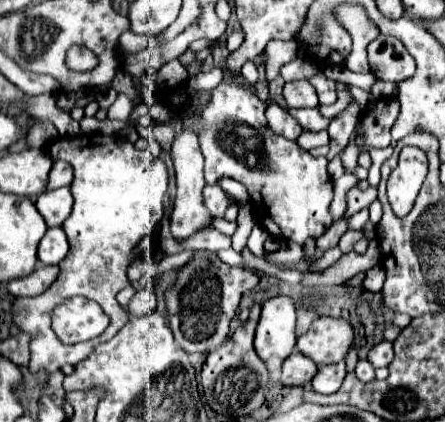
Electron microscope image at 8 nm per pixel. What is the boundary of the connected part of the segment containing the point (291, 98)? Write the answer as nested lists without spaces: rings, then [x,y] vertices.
[[[295,80],[287,82],[283,88],[283,96],[289,108],[317,108],[317,92],[309,84],[309,80]]]

